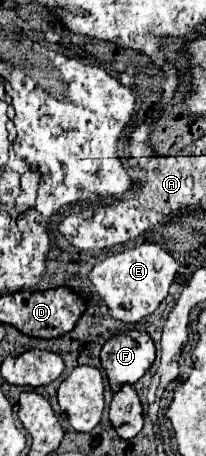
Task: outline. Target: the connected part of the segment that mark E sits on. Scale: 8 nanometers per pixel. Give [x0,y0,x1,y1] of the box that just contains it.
[89,244,179,324]

